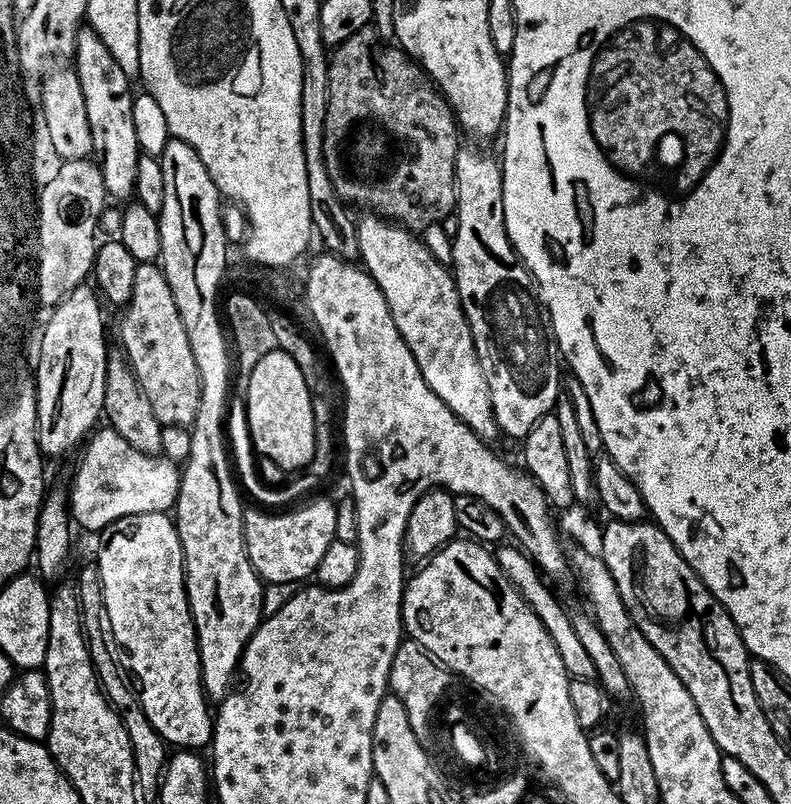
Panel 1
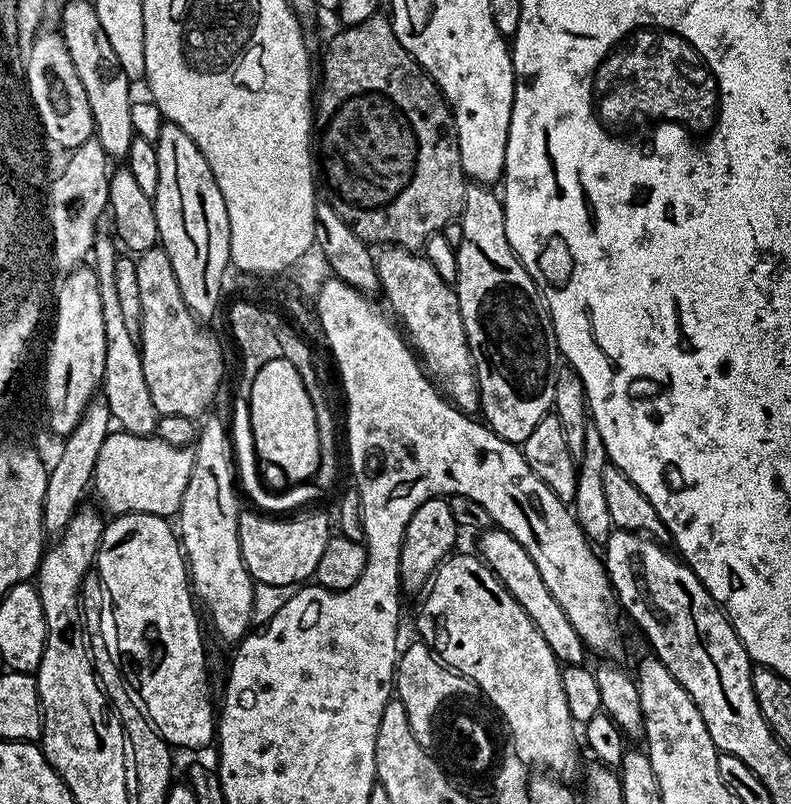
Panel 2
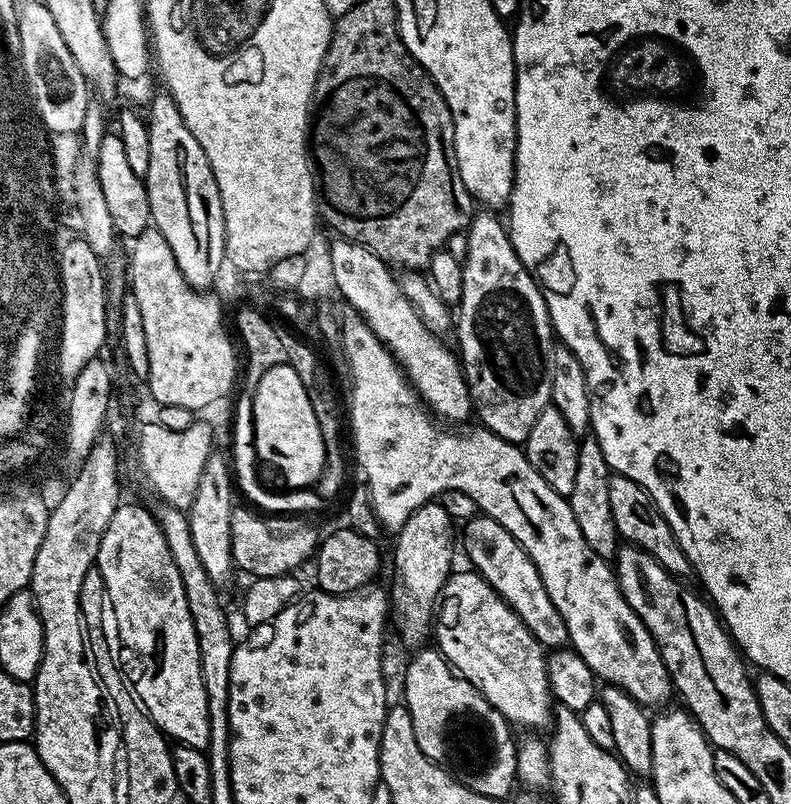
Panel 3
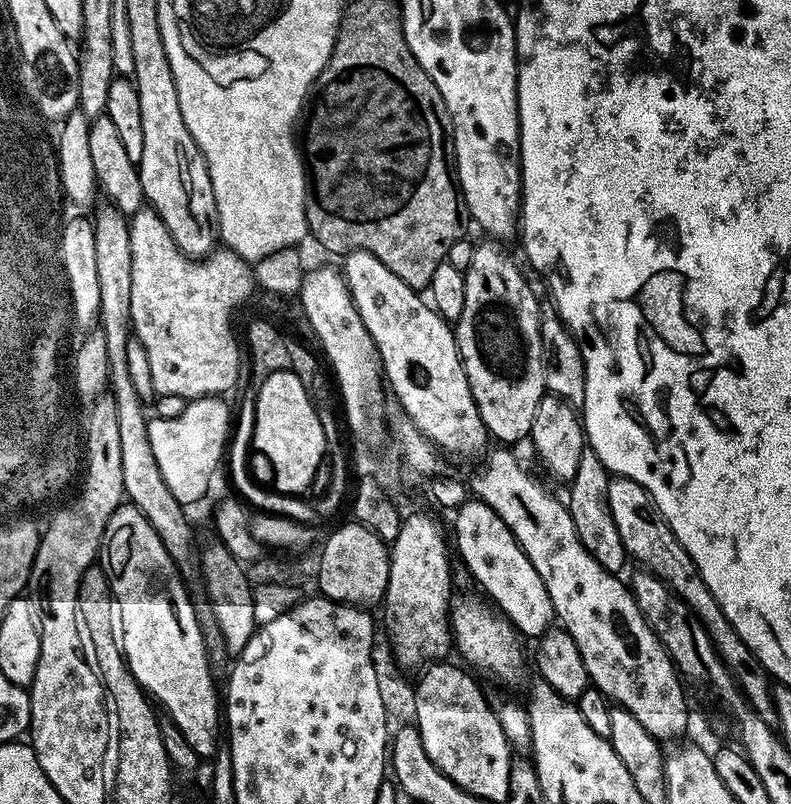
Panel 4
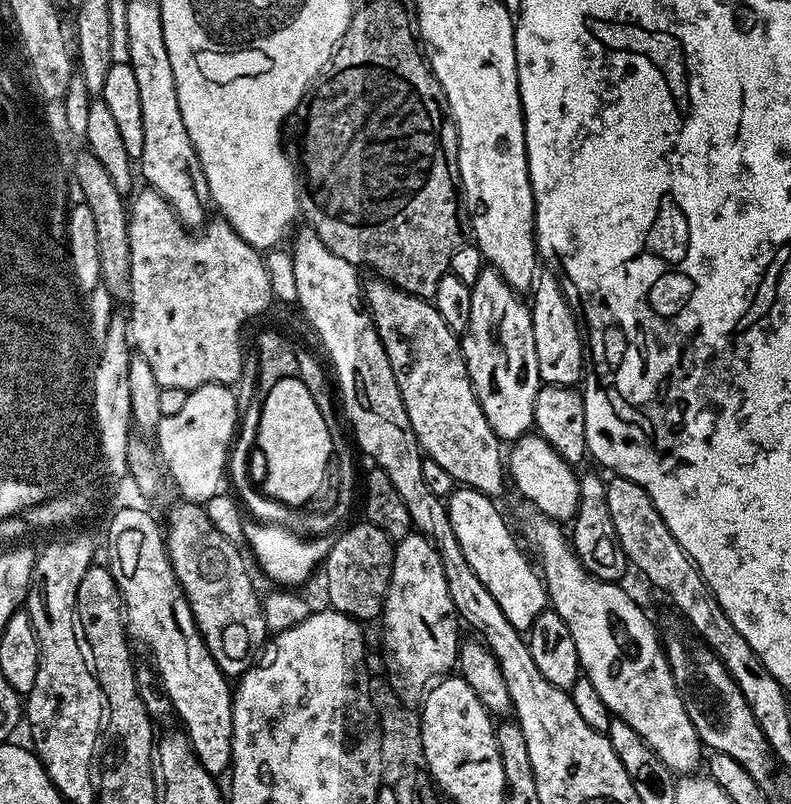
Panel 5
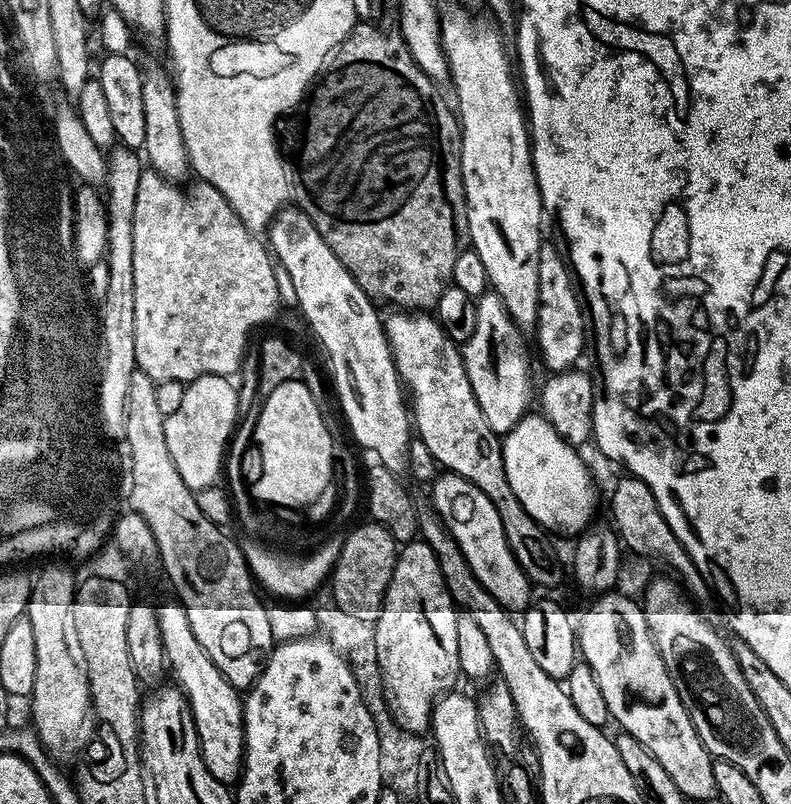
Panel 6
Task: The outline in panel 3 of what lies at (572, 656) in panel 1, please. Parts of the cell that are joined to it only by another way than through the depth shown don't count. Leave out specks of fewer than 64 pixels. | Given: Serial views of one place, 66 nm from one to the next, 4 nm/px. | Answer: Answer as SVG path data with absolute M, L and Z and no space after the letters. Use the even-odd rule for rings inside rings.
M478 514L467 521L464 528L464 552L473 569L480 577L522 618L522 622L536 636L537 642L545 649L559 650L568 644L566 622L562 622L562 614L550 602L550 594L546 594L546 586L542 586L542 578L534 566L534 562L524 552L524 548L498 521L489 516Z

